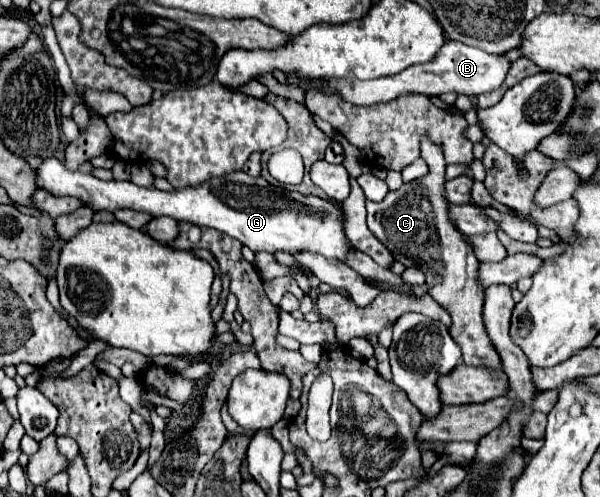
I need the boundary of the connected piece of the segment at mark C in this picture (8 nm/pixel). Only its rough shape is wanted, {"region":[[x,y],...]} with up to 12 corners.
{"region":[[445,156],[367,202],[393,258],[425,272],[467,366],[503,372],[481,316],[479,260],[445,200]]}

